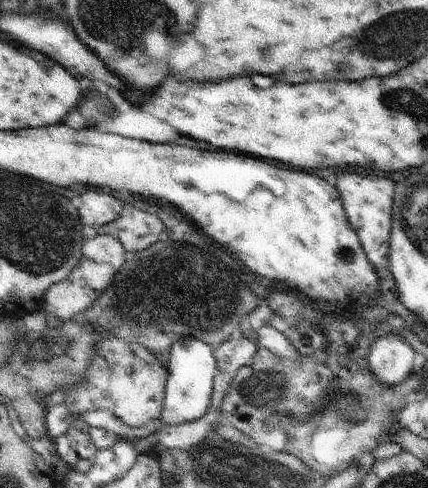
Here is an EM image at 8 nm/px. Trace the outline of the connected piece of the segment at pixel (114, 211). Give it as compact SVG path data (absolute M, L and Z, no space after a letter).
M87 191L73 199L73 205L77 207L83 225L95 228L107 225L116 220L124 208L124 203L103 195L99 191Z

